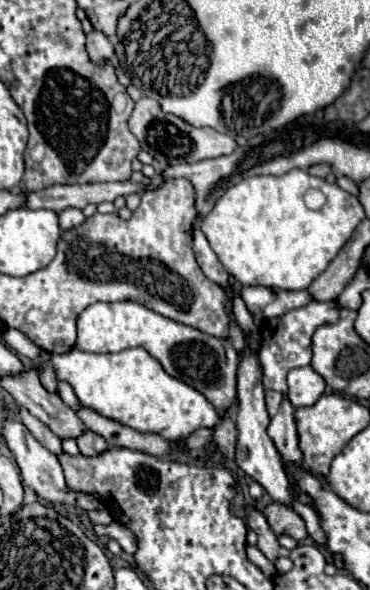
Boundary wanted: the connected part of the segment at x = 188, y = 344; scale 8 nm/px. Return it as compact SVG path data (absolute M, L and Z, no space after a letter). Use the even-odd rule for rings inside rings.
M137 302L91 304L77 318L77 332L77 348L83 352L121 352L141 346L161 362L169 376L199 390L219 414L225 414L231 406L237 406L235 376L239 356L227 338L209 336L207 332L201 332L193 326L179 324Z

